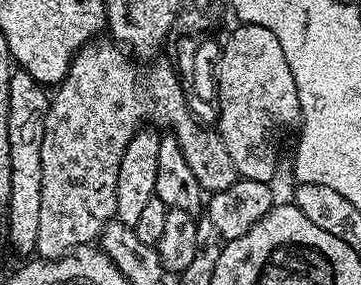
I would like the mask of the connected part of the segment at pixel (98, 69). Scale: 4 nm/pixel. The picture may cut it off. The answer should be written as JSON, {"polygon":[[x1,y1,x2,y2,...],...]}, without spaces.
{"polygon":[[99,36,87,42,71,59,67,75,58,83,54,91,56,94,50,99,45,118,45,136,41,140,41,220,35,245,40,259,62,258,79,246,94,243,103,227,115,218,117,172,121,156,129,140,133,140,133,136,144,124,155,128,168,126,171,129,168,131,181,146,185,161,189,163,189,168,193,168,193,176,197,176,199,187,205,192,216,194,239,181,237,168,233,168,233,160,225,149,218,129,211,127,210,130,197,119,191,118,191,110,187,107,189,94,183,90,174,65,167,60,158,62,151,64,156,66,149,67,142,78,134,66,136,63,107,36]]}

